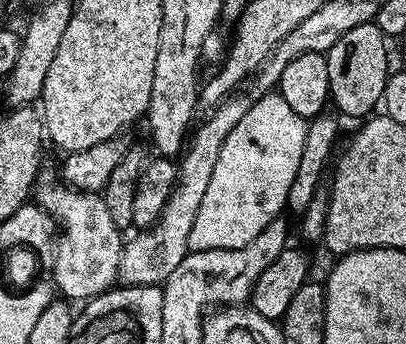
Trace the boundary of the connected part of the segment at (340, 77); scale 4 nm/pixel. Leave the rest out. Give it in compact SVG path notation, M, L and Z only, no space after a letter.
M371 21L350 28L350 32L338 36L336 43L329 48L326 57L330 72L330 102L333 107L337 106L335 109L345 119L367 119L375 111L372 109L381 105L390 73L388 46L384 42L387 42L386 35L377 28L375 21Z

